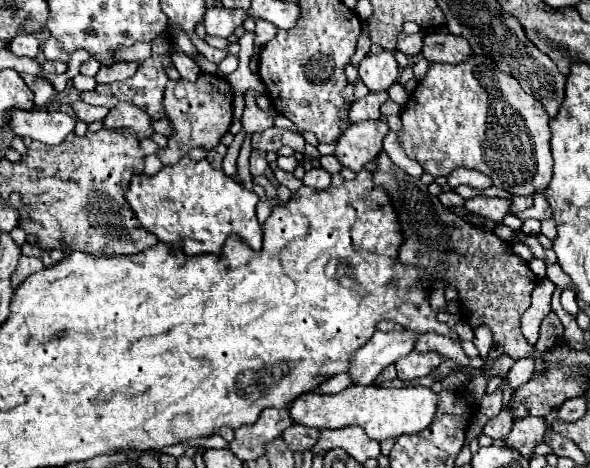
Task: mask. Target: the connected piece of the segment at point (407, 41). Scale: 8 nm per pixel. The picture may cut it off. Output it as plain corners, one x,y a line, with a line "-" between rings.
420,30
420,32
416,32
416,34
400,34
398,36
398,50
400,52
404,52
406,56
416,56
416,54
420,54
420,50
422,50
422,40
424,40
424,36
428,34
428,30

